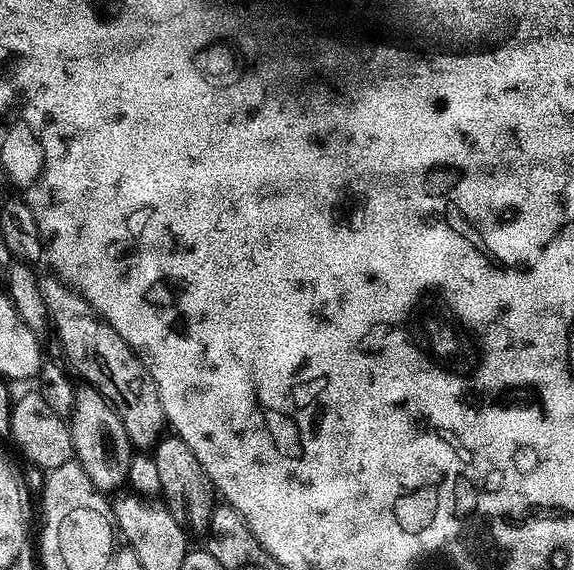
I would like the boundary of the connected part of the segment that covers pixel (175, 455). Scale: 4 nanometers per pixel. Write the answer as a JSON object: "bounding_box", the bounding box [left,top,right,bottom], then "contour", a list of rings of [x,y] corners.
{"bounding_box":[152,435,215,534],"contour":[[[176,435],[169,436],[163,436],[152,449],[156,471],[160,475],[160,493],[166,496],[165,508],[182,524],[183,529],[191,534],[205,534],[210,528],[210,516],[214,514],[215,490],[206,478],[206,472],[200,467],[200,459],[192,455],[188,443]]]}

